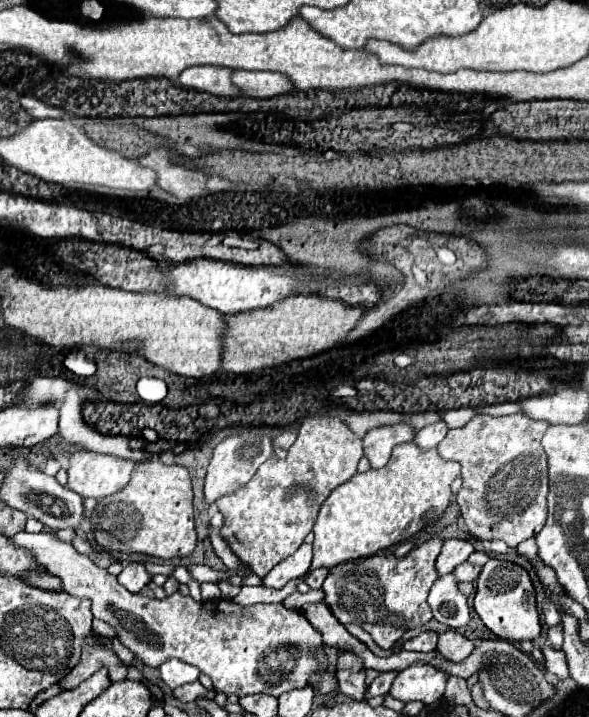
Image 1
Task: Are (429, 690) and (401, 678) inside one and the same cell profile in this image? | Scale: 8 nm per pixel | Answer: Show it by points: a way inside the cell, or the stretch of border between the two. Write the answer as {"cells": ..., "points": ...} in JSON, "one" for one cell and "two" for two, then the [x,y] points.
{"cells":"one","points":[[415,684]]}

